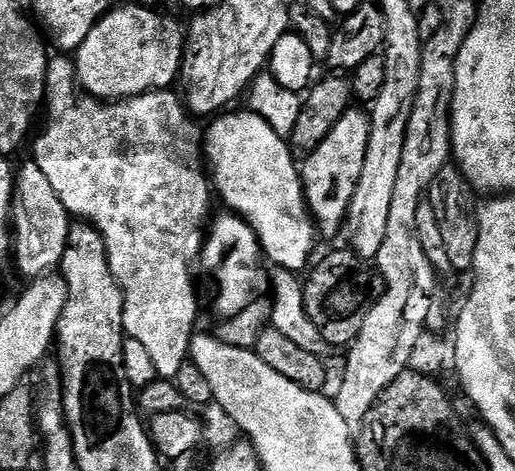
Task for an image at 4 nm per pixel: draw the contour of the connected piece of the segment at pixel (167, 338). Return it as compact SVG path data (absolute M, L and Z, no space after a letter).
M67 56L59 57L63 58L52 57L47 64L47 89L45 91L47 123L44 124L43 131L40 132L39 139L35 142L33 160L41 168L41 172L45 172L50 186L53 187L53 192L57 192L57 200L61 200L61 204L65 204L68 215L95 227L105 240L111 271L117 284L123 290L123 328L126 337L137 340L149 352L155 373L160 379L174 380L177 372L181 372L183 363L188 361L190 342L197 330L195 321L199 318L199 298L195 295L195 282L191 279L191 266L193 270L193 263L202 251L205 241L204 226L208 221L207 212L211 198L213 202L213 190L209 185L208 175L205 173L204 163L201 161L201 151L205 146L204 135L191 123L192 115L185 109L178 93L172 92L170 89L150 90L149 93L136 98L124 98L108 104L106 101L90 97L84 93L75 76L74 61Z

